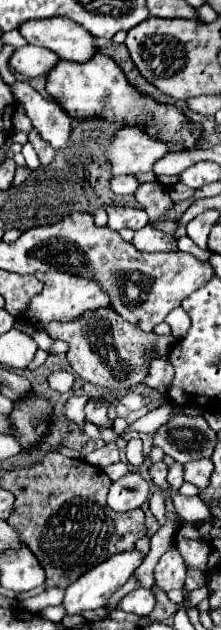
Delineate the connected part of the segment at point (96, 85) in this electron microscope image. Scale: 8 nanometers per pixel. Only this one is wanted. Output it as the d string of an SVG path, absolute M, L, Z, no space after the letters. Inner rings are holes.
M95 52L91 56L91 60L87 60L85 64L59 60L47 74L45 90L59 104L63 104L63 108L67 108L69 116L77 116L77 118L105 116L113 122L127 122L129 126L143 124L143 126L147 126L147 132L163 136L163 140L175 140L175 136L179 136L177 150L193 148L195 140L201 134L201 124L187 122L179 108L173 108L167 104L155 104L153 98L145 98L139 94L139 90L131 88L125 74L121 72L121 68L109 56L105 56L101 52ZM107 96L109 96L109 100L103 100Z

